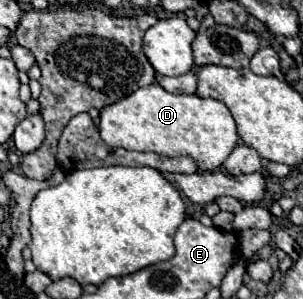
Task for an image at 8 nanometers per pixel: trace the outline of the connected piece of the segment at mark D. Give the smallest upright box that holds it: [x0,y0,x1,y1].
[100,83,238,171]

